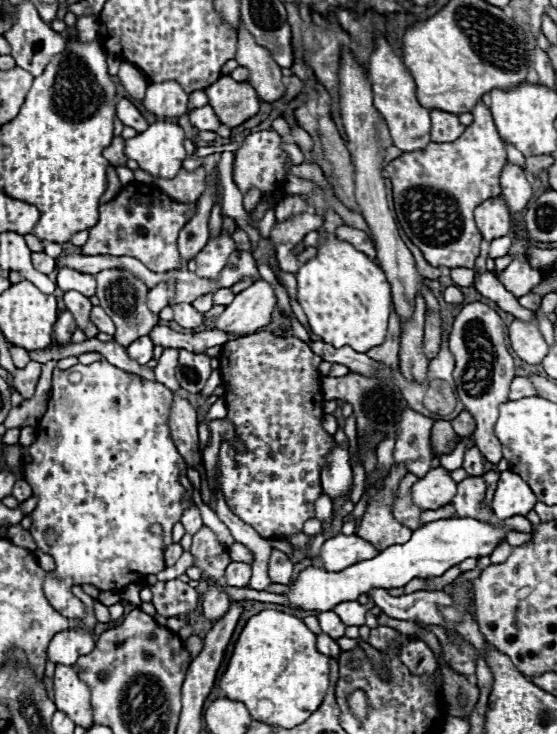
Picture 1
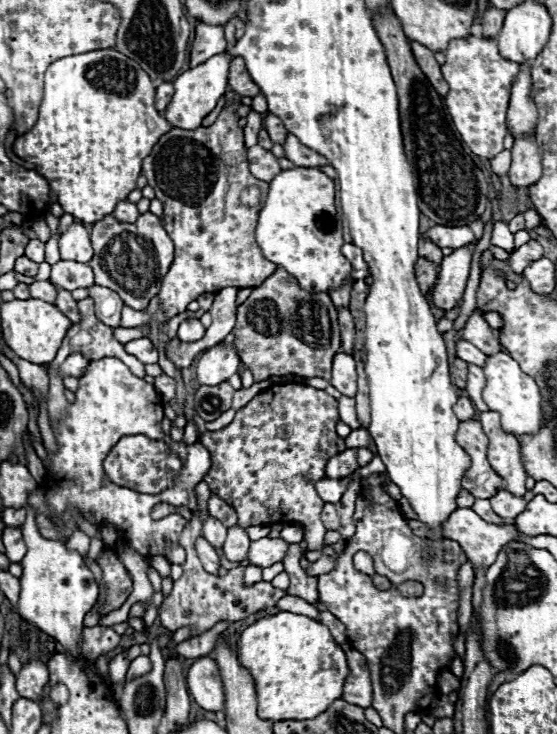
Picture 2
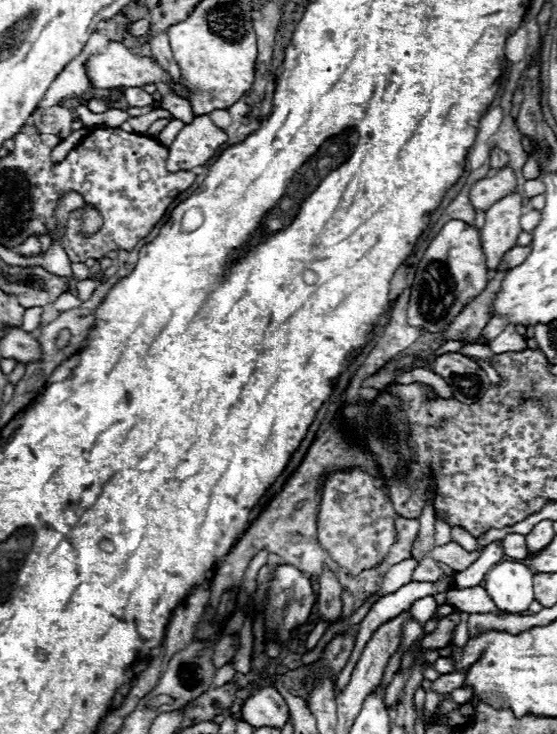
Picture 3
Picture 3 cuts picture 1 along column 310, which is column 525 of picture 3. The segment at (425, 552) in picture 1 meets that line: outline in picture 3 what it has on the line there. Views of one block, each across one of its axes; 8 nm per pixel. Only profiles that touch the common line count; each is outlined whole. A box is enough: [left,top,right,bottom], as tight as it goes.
[484,562,534,614]

